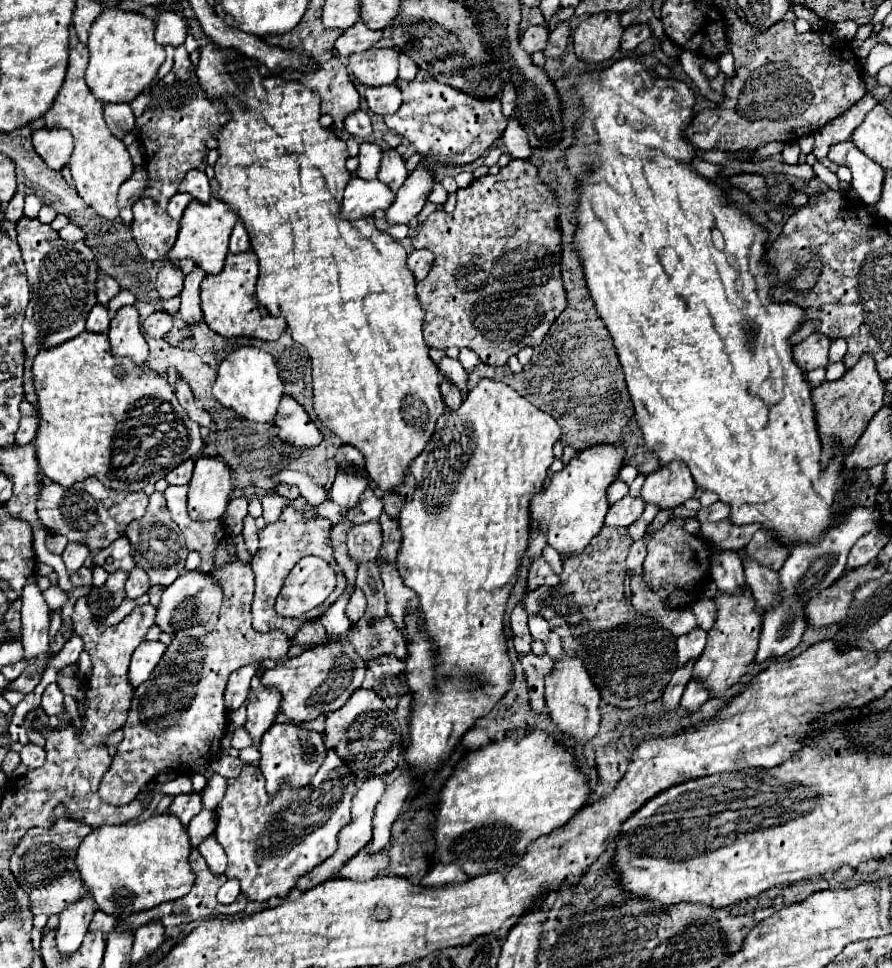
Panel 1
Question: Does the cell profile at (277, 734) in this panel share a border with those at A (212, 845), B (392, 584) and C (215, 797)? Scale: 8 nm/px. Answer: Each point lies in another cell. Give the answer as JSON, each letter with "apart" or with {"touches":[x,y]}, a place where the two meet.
{"A":"apart","B":"apart","C":"apart"}

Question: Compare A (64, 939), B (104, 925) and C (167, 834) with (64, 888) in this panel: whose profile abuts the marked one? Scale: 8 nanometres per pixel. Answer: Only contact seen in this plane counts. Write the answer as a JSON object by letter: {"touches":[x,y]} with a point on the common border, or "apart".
{"A":{"touches":[72,902]},"B":"apart","C":{"touches":[76,863]}}

